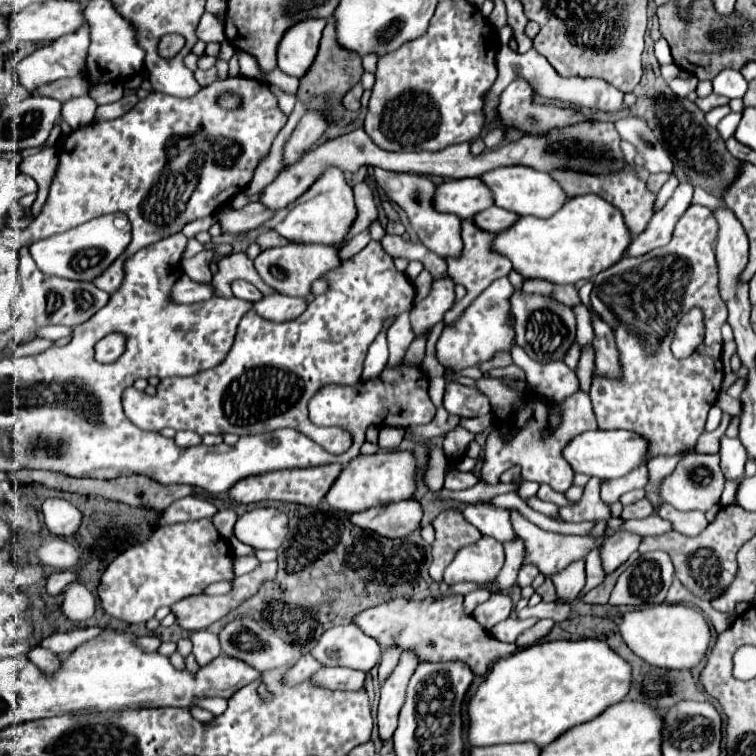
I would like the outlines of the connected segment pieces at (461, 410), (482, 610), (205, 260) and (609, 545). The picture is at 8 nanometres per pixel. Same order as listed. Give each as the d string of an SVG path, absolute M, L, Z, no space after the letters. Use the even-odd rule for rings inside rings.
M459 382L445 384L443 408L449 414L457 414L461 418L473 418L491 412L491 404L483 392L479 392L477 388L463 386Z
M491 594L491 598L483 604L479 604L475 610L473 610L473 616L475 620L485 628L485 630L491 630L495 624L503 622L509 618L511 614L511 608L513 608L513 602L507 594Z
M203 250L197 256L183 260L183 272L191 278L191 280L199 280L199 282L209 282L211 280L211 272L209 272L209 264L213 260L213 252L211 250Z
M615 532L609 536L599 552L601 564L605 574L611 574L615 568L619 568L633 552L637 552L641 542L641 536L631 534L631 532Z

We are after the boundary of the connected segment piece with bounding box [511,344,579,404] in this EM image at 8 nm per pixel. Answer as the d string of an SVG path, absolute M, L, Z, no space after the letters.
M517 344L513 346L511 356L513 362L525 370L527 384L533 390L549 396L553 404L561 404L561 400L567 400L567 396L573 396L579 390L579 380L575 372L565 366L565 362L539 364L531 360Z

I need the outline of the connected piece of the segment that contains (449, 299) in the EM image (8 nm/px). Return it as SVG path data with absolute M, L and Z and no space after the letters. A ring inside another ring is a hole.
M441 278L433 280L431 284L431 294L425 296L423 300L417 300L411 310L411 326L413 332L419 336L437 322L443 320L443 314L451 308L455 294L453 294L453 280L451 278Z

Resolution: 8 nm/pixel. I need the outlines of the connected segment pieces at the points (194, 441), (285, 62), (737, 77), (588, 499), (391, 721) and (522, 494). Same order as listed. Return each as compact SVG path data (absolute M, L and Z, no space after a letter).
M177 432L175 444L177 446L197 446L201 444L201 436L195 432Z
M323 18L301 20L283 34L283 42L277 50L279 70L295 78L301 78L309 70L311 62L315 60L325 22L327 20Z
M723 70L713 80L713 92L727 98L743 98L747 92L747 80L737 70Z
M589 478L579 502L561 508L561 518L565 522L585 522L585 520L611 518L609 506L599 498L599 480L597 478Z
M403 650L399 664L395 670L387 676L387 680L381 686L381 698L379 698L379 710L377 710L377 724L381 740L389 740L397 728L397 716L405 700L405 688L409 678L413 676L419 660L413 650Z
M523 480L521 486L519 486L519 490L517 490L517 494L519 494L519 498L521 498L523 502L527 502L531 496L535 496L537 488L539 488L537 482L527 482L527 480Z

